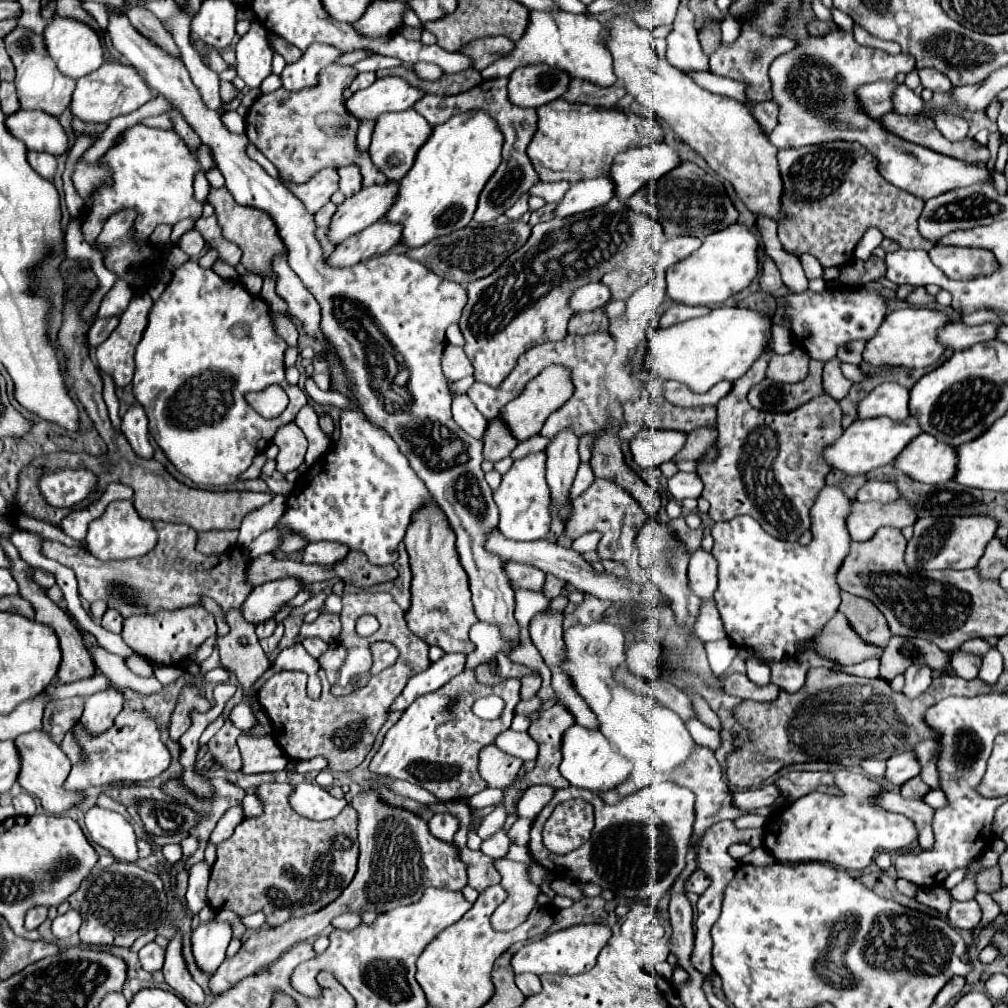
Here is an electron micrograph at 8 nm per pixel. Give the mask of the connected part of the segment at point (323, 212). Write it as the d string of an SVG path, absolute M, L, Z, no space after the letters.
M329 201L323 209L319 209L315 215L313 215L313 219L315 219L315 225L317 225L317 229L319 229L319 237L323 235L323 231L327 229L327 225L329 225L329 219L331 219L331 213L335 211L335 205Z

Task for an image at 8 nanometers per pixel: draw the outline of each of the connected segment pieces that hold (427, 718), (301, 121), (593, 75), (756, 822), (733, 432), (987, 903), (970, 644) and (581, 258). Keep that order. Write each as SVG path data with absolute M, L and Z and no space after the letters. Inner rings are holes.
M473 671L459 673L435 693L427 693L427 697L415 699L413 705L403 711L401 719L387 731L383 745L371 759L369 771L377 775L407 779L409 783L427 789L441 801L475 795L487 787L477 773L477 755L485 745L493 743L495 735L511 727L515 705L521 701L519 687L519 679L507 679L495 687L487 687L475 681ZM485 695L499 695L507 703L505 711L495 721L479 719L471 711L475 699Z
M331 65L321 69L319 81L313 87L301 91L277 89L261 95L247 111L247 137L249 141L279 169L281 177L293 183L305 183L325 167L357 165L363 175L363 187L387 185L387 177L375 169L367 153L359 153L355 147L355 133L359 121L343 109L343 89L357 77L357 69L351 65Z
M531 11L527 33L517 43L519 49L515 49L515 57L503 57L503 61L497 61L495 65L489 65L481 71L481 77L487 79L499 79L509 77L511 71L523 63L547 63L555 69L561 69L571 75L571 79L583 79L601 87L613 87L617 83L617 75L613 71L613 57L607 47L603 47L597 37L601 35L601 25L587 17L587 15L573 15L573 13L539 13Z
M747 813L747 815L737 817L733 823L735 823L735 827L739 827L739 829L749 829L749 827L761 827L765 821L767 821L767 819L761 817L761 815L751 815L751 813Z
M767 349L751 365L751 369L733 383L731 391L717 403L717 429L719 429L717 457L713 461L699 459L697 473L703 481L701 497L711 503L709 515L713 521L731 519L737 515L749 515L773 537L785 539L785 541L797 541L801 533L811 527L809 511L819 491L825 487L823 477L829 473L827 465L819 461L819 449L823 449L823 445L831 445L831 441L839 439L839 433L843 433L841 407L829 395L819 395L807 401L805 405L801 405L797 411L770 413L753 409L747 401L747 393L755 383L765 379L765 369L769 365L771 355L773 351Z
M977 893L975 899L979 899L979 905L981 905L981 909L983 909L983 921L981 921L979 927L983 927L983 925L987 925L989 921L995 921L995 919L999 917L1001 907L999 907L999 903L997 903L989 893Z
M971 639L971 641L965 641L963 645L961 645L961 651L965 651L965 653L975 653L975 655L985 655L987 651L989 651L989 643L987 641L979 641L979 639Z
M615 197L597 209L591 209L587 213L577 213L565 219L551 219L537 223L531 231L529 241L515 251L495 273L489 277L483 277L479 281L473 281L467 285L467 305L463 309L463 315L459 319L461 333L467 341L463 347L469 361L475 369L475 379L483 381L491 387L499 387L507 375L515 369L519 357L529 351L537 343L545 343L549 339L559 341L567 335L567 321L573 315L573 311L567 305L567 297L571 295L571 283L589 283L599 281L607 271L613 269L611 257L619 255L619 245L623 241L629 241L629 223L627 221L655 221L647 215L635 215L625 207L625 203L619 203Z

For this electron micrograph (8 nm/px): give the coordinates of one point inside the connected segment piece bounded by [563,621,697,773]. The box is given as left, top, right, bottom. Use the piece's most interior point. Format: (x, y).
(644, 731)

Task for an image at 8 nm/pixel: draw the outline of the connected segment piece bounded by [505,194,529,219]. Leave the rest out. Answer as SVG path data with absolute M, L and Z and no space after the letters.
M523 194L523 197L521 197L511 209L505 211L505 217L507 217L507 219L521 219L521 215L529 209L529 207L527 207L527 199L529 199L529 195Z

